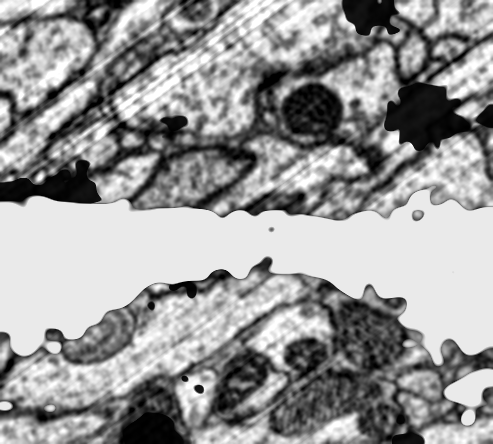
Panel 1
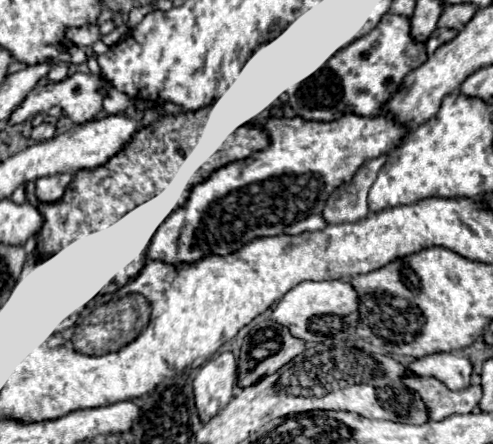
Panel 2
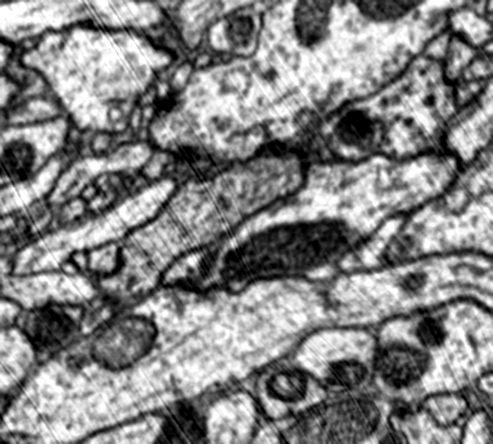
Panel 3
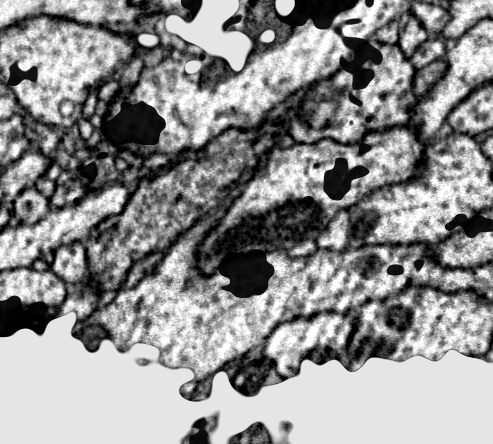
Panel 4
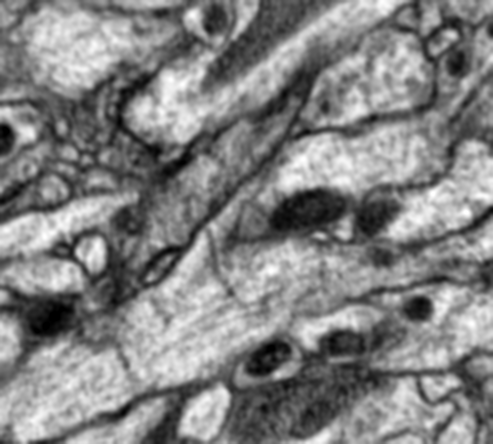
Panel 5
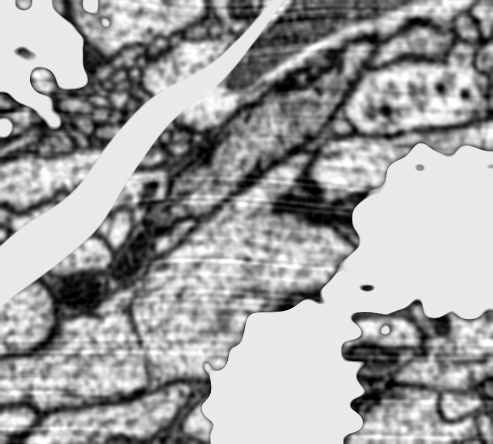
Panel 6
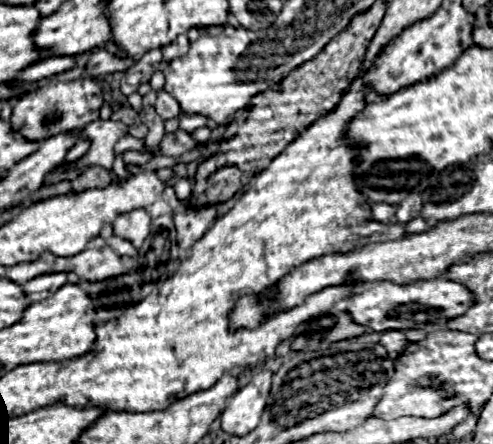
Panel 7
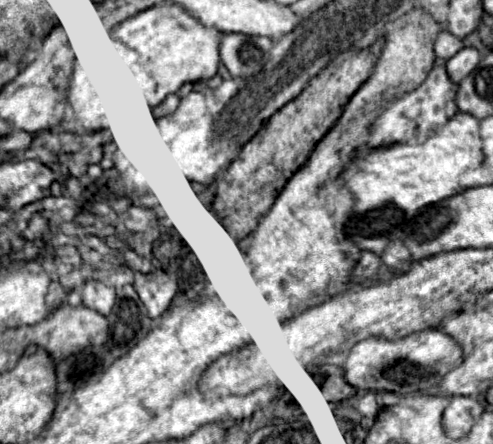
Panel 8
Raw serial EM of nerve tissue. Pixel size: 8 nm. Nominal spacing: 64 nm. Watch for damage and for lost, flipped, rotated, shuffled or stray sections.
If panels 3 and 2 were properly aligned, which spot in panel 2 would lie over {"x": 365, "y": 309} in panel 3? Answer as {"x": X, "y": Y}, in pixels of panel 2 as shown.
{"x": 355, "y": 261}

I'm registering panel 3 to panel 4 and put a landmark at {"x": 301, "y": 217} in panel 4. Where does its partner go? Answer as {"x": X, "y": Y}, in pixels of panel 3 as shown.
{"x": 333, "y": 238}

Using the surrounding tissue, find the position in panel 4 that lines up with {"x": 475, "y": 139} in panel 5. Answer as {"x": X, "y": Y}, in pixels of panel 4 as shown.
{"x": 466, "y": 139}

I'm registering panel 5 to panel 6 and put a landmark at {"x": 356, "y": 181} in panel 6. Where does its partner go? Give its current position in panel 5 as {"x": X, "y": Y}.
{"x": 313, "y": 176}

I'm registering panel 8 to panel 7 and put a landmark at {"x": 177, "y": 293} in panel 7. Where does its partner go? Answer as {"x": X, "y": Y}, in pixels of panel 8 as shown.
{"x": 148, "y": 356}

